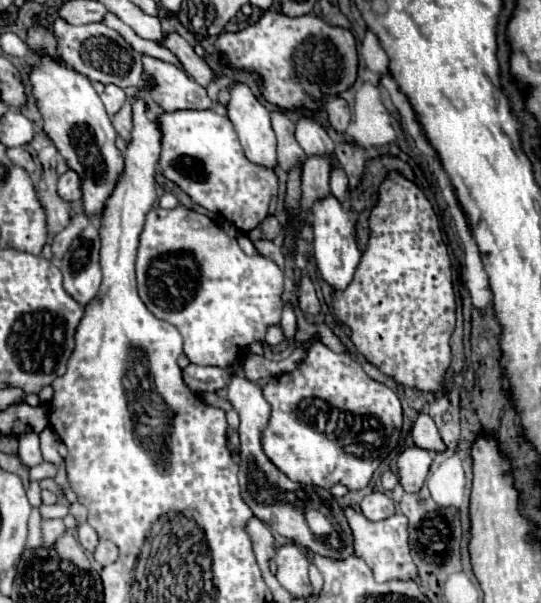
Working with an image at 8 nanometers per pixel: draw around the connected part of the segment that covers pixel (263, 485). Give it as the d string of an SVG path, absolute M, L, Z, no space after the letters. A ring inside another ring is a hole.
M235 372L231 376L231 382L229 382L227 400L237 410L239 420L241 420L241 424L239 424L239 438L241 438L239 486L241 486L245 504L253 510L253 514L261 522L269 524L275 532L279 532L281 536L305 546L311 552L317 552L317 554L329 556L329 558L347 558L347 556L351 556L353 554L351 528L349 528L349 524L343 516L341 506L333 500L331 492L325 490L325 488L319 488L319 486L307 486L307 484L299 484L299 482L289 480L265 456L263 446L261 446L261 438L263 438L263 432L265 432L265 428L269 424L269 418L271 418L271 406L263 398L261 384L253 382L253 380L247 380L243 374ZM309 510L325 512L325 516L329 518L333 530L329 534L315 534L307 524L307 512Z

